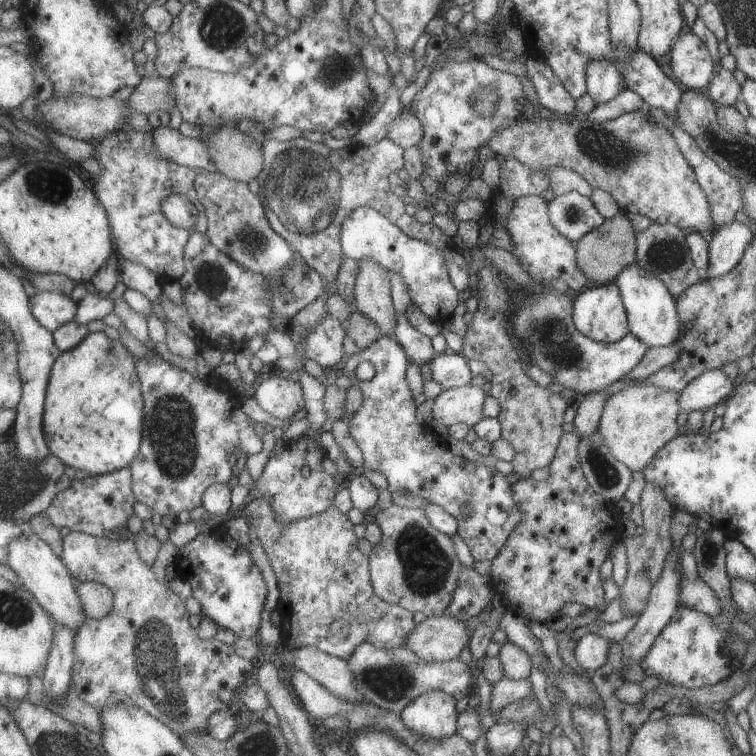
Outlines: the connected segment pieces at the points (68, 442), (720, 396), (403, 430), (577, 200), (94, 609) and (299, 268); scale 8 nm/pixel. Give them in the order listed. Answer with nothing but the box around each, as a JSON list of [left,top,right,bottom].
[[44,332,145,475],[677,370,743,413],[343,335,522,561],[546,191,604,244],[77,580,114,619],[179,231,338,352]]

